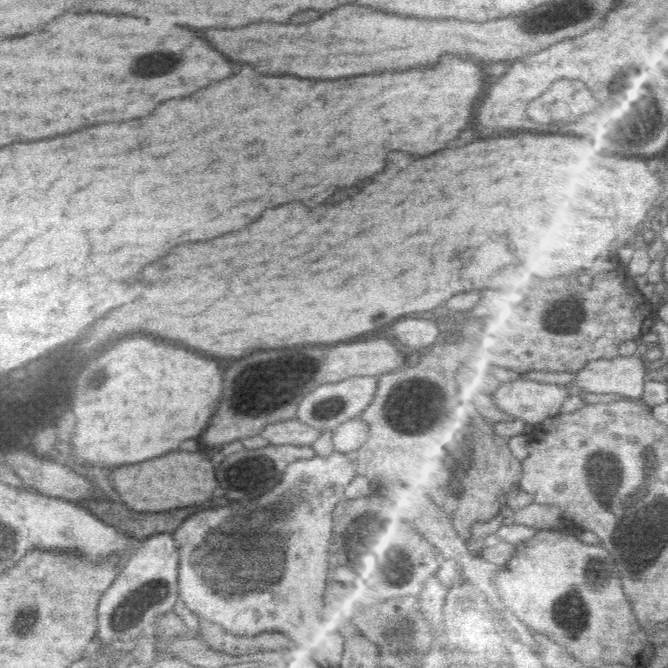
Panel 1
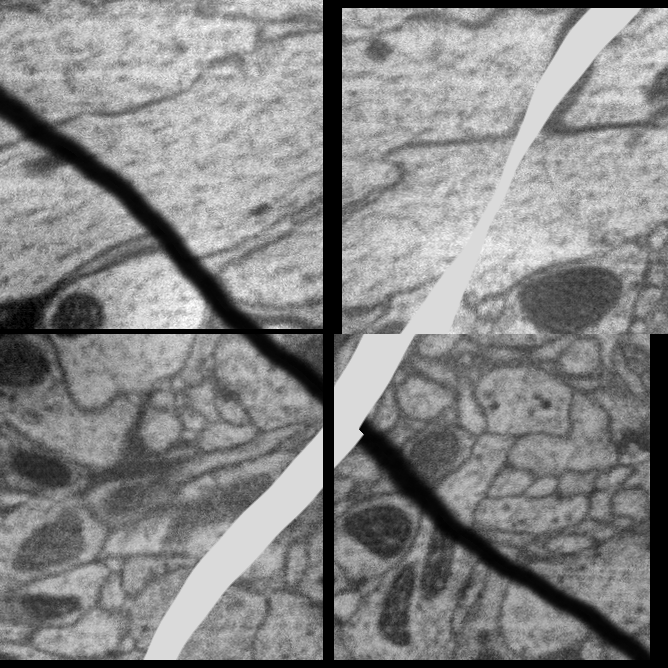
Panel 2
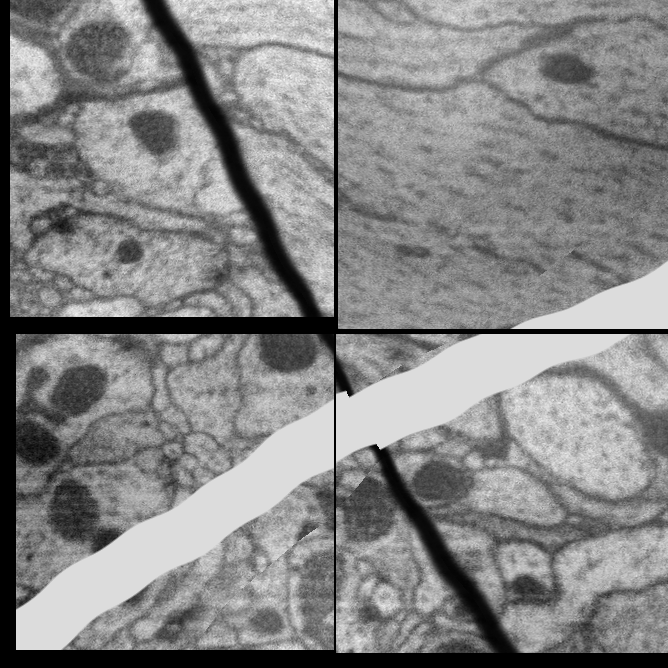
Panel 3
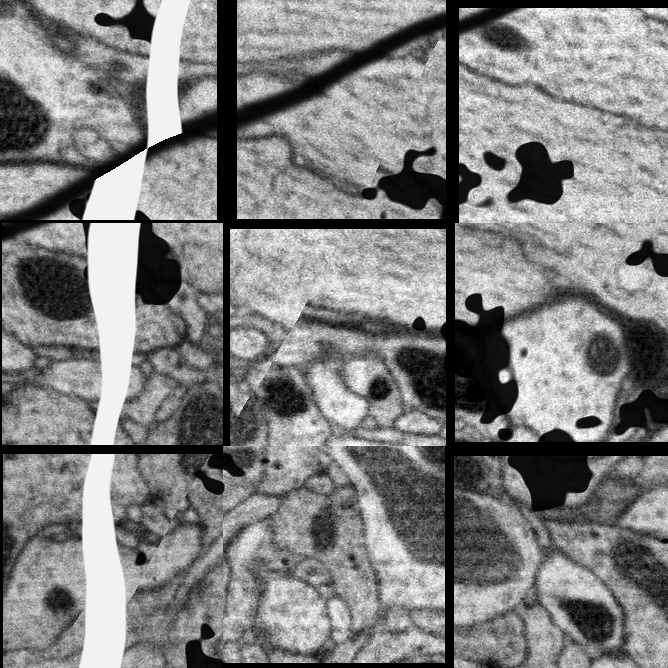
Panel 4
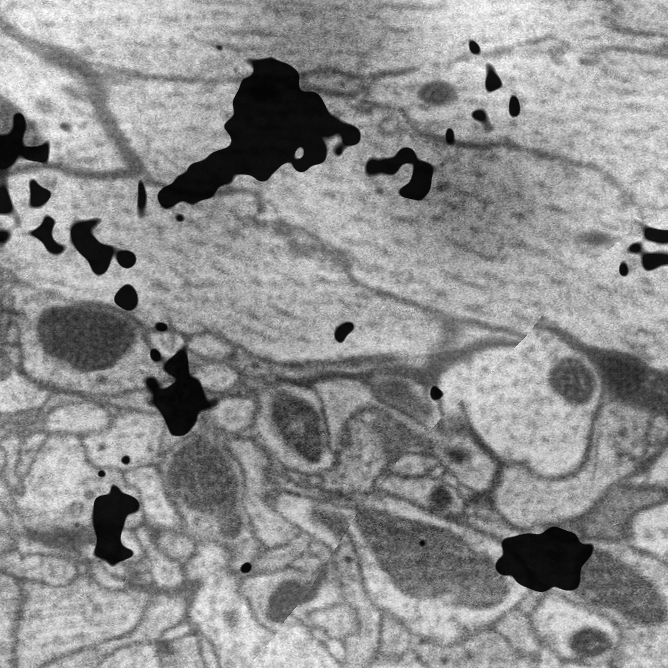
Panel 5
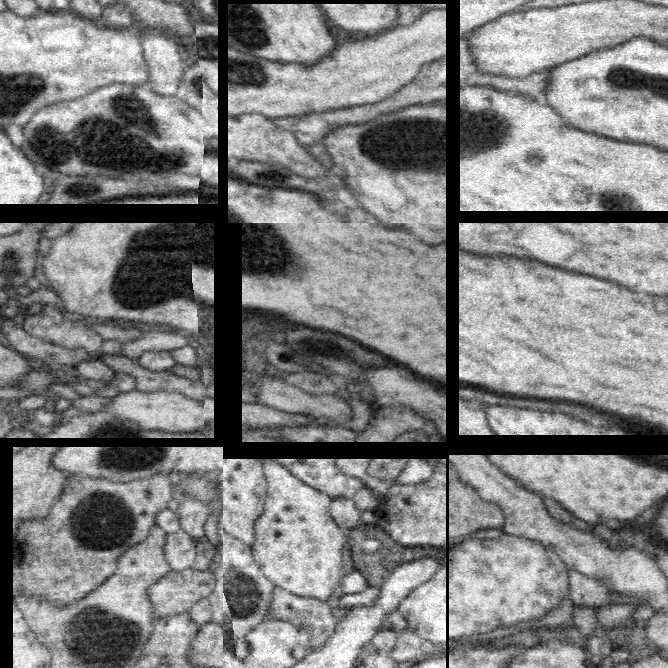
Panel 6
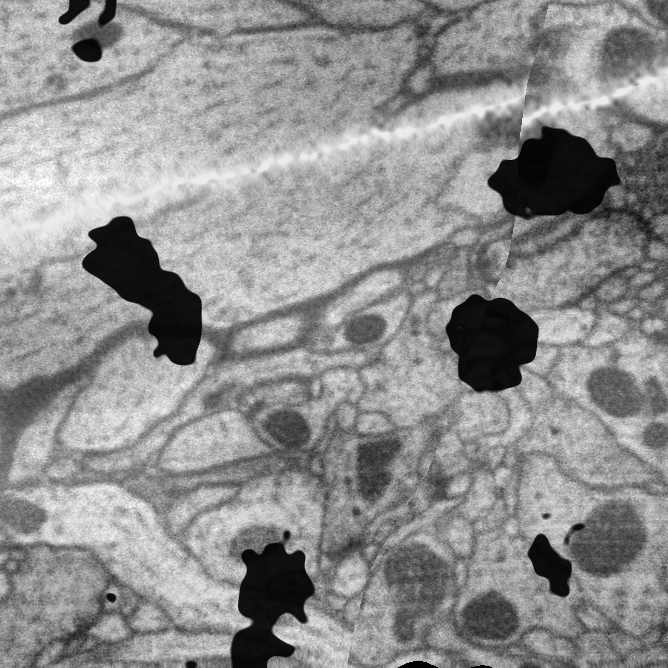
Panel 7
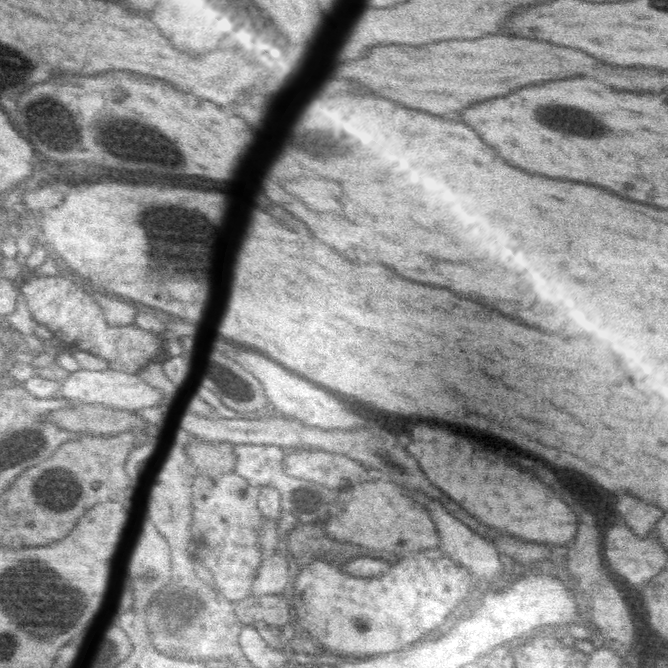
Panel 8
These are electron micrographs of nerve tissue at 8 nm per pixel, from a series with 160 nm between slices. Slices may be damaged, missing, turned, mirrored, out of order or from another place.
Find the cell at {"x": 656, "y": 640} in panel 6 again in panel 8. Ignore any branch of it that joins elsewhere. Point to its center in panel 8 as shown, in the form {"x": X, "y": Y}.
{"x": 605, "y": 664}

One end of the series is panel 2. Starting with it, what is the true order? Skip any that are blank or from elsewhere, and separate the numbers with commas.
2, 5, 4, 1, 3, 7, 8, 6

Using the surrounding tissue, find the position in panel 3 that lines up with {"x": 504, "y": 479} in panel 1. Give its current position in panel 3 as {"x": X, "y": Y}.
{"x": 179, "y": 399}

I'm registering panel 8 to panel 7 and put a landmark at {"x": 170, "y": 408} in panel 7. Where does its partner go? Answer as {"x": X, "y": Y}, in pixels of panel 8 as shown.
{"x": 443, "y": 481}

